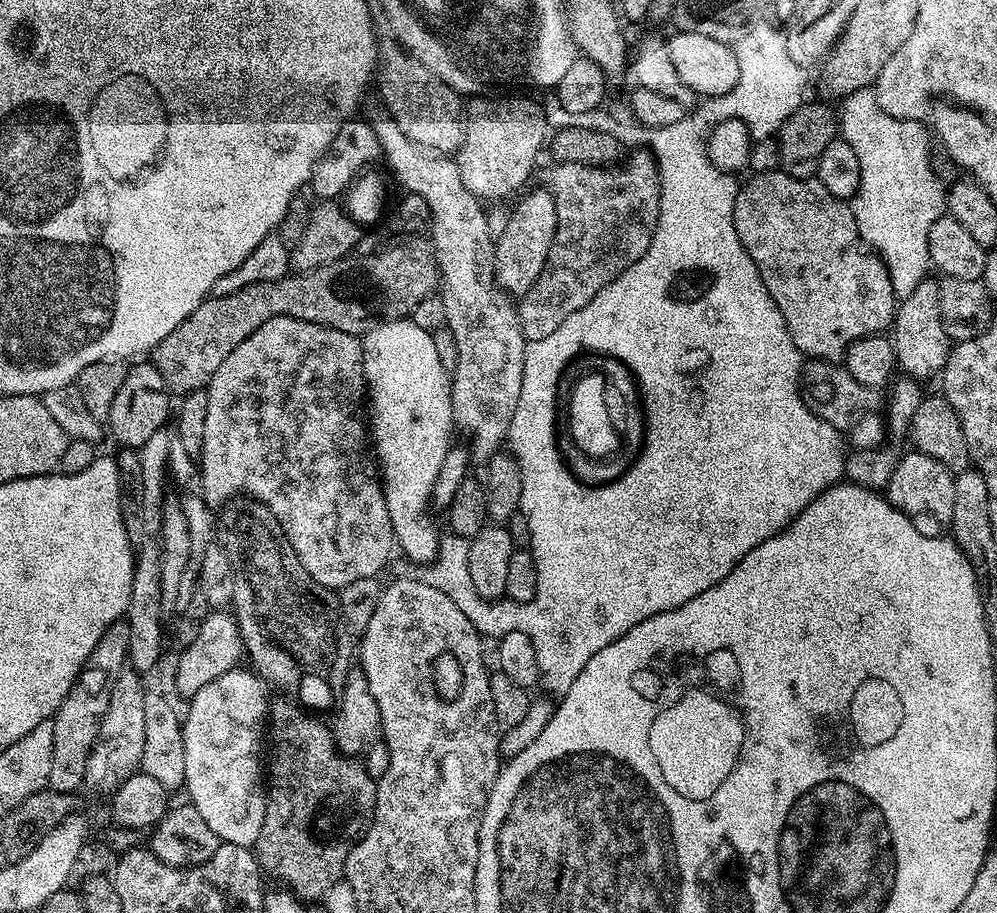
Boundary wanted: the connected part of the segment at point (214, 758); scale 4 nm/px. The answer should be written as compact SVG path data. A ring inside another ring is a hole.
M233 670L222 674L222 678L214 678L210 686L204 686L196 696L191 697L188 717L185 715L182 720L186 754L184 782L187 799L202 814L202 818L206 818L220 841L252 848L257 843L266 819L266 788L262 783L262 768L260 772L260 731L264 728L270 700L264 697L265 685L255 671L240 671Z

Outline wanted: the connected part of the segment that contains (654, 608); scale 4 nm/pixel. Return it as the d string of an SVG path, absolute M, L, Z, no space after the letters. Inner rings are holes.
M664 136L664 140L660 140L660 144L664 144L664 148L660 148L660 154L654 158L662 179L660 213L656 223L656 233L646 250L646 254L642 254L642 258L638 258L638 262L631 264L627 270L613 278L602 290L598 290L598 294L594 294L594 298L590 298L590 302L586 302L586 306L582 306L582 310L574 310L574 314L570 314L570 318L566 318L562 322L562 326L558 326L558 330L554 330L554 334L546 334L546 338L533 340L524 349L522 394L518 394L518 406L514 410L514 418L508 427L506 444L516 461L516 466L519 468L520 477L522 478L520 511L523 512L526 522L530 526L530 538L532 539L530 551L536 559L536 569L538 570L538 590L536 591L536 596L525 604L515 604L513 600L504 598L499 602L492 602L492 612L484 612L484 608L476 608L476 612L468 612L466 616L466 618L470 618L472 625L480 633L481 637L484 638L488 638L488 636L499 638L507 632L526 633L526 635L531 637L536 647L541 673L545 677L553 676L556 680L564 680L563 682L575 680L576 675L586 666L586 662L590 662L590 658L594 658L594 654L598 654L598 650L610 646L610 642L614 642L619 636L626 634L634 626L638 626L638 622L650 618L656 612L665 612L671 608L682 606L686 602L690 602L698 594L710 590L715 584L719 584L721 580L726 579L738 566L738 562L742 562L742 558L746 558L746 554L750 554L750 550L754 550L762 542L766 542L771 536L775 536L777 532L783 532L808 504L811 504L813 500L823 495L828 488L841 483L844 476L846 444L844 448L839 434L836 433L835 426L830 421L823 420L820 416L815 416L808 409L807 402L800 397L800 359L802 359L802 353L790 338L782 310L777 306L775 296L768 291L767 286L764 284L764 279L760 275L760 267L756 265L747 249L744 248L734 224L732 215L734 214L736 196L733 193L733 187L738 183L737 177L729 174L727 171L720 171L719 168L716 168L704 152L696 156L696 152L692 152L692 148L688 148L688 144L672 144L672 140L668 140L668 136ZM691 544L693 552L692 564L696 567L692 572L693 580L671 580L668 576L672 576L676 572L676 568L672 564L678 563L680 556L687 554L688 547ZM656 559L660 559L664 564L655 564L652 560Z

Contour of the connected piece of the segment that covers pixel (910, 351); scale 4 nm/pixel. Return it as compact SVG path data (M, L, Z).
M926 278L919 286L911 289L908 296L899 301L894 323L890 329L890 339L896 351L896 362L899 371L905 377L916 382L928 380L931 376L939 377L948 361L950 343L948 344L949 329L940 317L938 306L939 283L935 279Z

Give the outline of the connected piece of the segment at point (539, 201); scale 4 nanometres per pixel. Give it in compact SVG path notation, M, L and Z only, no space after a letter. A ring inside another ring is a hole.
M547 191L532 192L516 204L494 240L494 280L505 293L523 294L546 271L548 251L556 235L556 207Z

